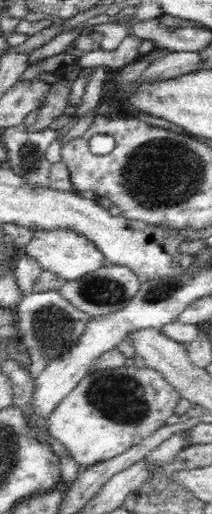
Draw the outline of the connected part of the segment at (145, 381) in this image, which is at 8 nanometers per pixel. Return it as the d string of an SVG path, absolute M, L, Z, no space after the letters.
M132 361L115 367L92 367L89 373L76 383L74 389L60 399L60 402L47 414L47 426L54 437L68 446L75 459L87 466L94 465L120 455L164 426L180 399L174 386L162 376L162 373L152 367L138 369L134 367Z

